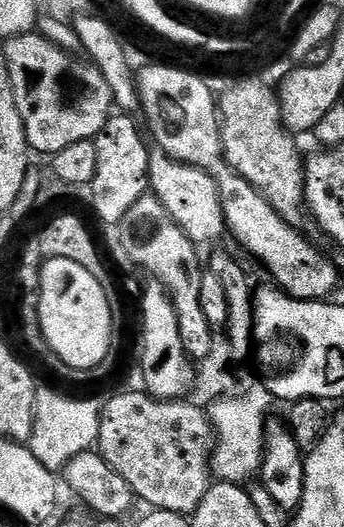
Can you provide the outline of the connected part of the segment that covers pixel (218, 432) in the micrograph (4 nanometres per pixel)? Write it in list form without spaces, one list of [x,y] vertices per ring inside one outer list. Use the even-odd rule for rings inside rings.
[[[257,382],[250,392],[235,395],[214,399],[207,411],[213,435],[219,438],[213,446],[211,471],[218,481],[241,486],[252,481],[261,471],[265,459],[265,433],[271,420],[269,411],[275,405],[275,398],[261,382]]]

